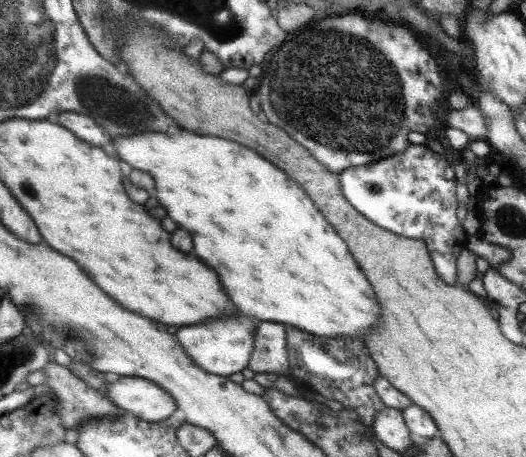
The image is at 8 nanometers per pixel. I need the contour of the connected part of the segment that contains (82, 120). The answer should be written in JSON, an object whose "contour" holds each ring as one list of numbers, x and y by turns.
{"contour":[[59,112,57,114,57,123,62,128,72,132,76,138,95,147,100,147,111,140,108,132,104,132,101,126,98,126,94,120,83,114]]}

